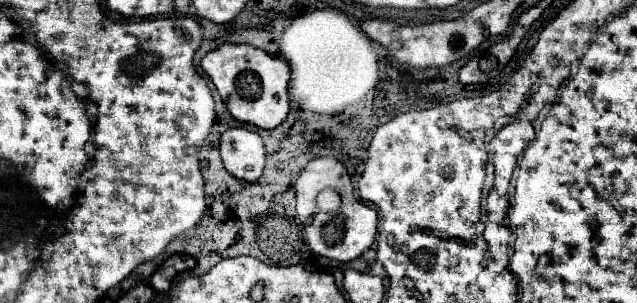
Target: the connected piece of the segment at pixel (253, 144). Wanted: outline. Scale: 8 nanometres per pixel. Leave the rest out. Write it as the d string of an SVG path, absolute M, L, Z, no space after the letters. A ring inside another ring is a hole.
M227 129L221 135L221 159L233 177L255 183L265 167L263 139L249 129Z

